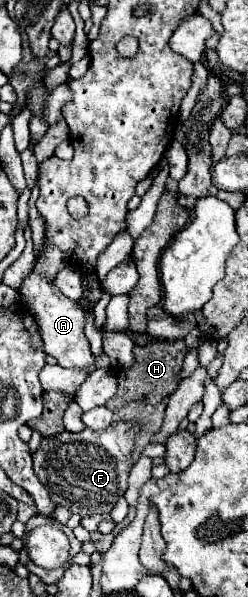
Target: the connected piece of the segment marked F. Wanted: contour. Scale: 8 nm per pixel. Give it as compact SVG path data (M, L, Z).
M120 421L104 431L84 429L80 433L58 433L44 437L40 449L32 455L34 473L50 493L50 499L68 511L86 515L108 515L126 491L126 479L134 465L132 449L136 441L136 423Z

